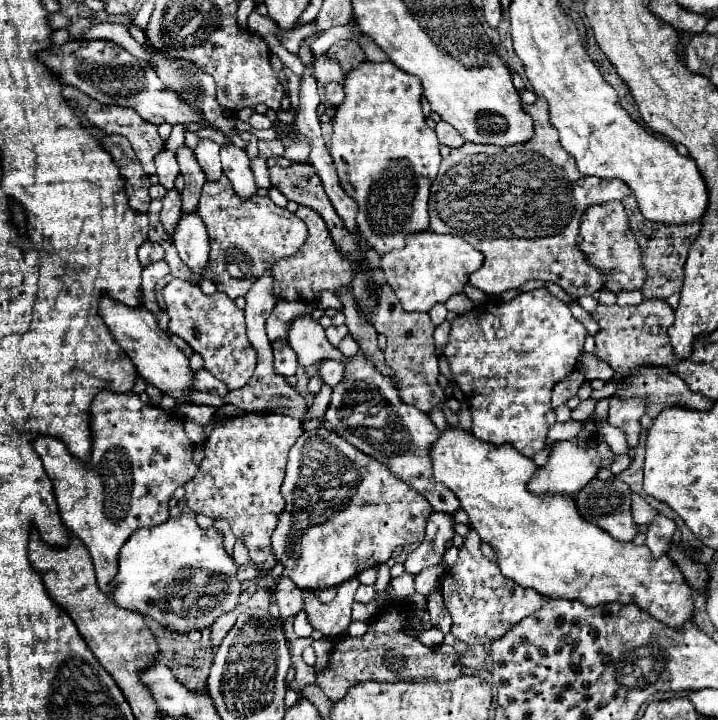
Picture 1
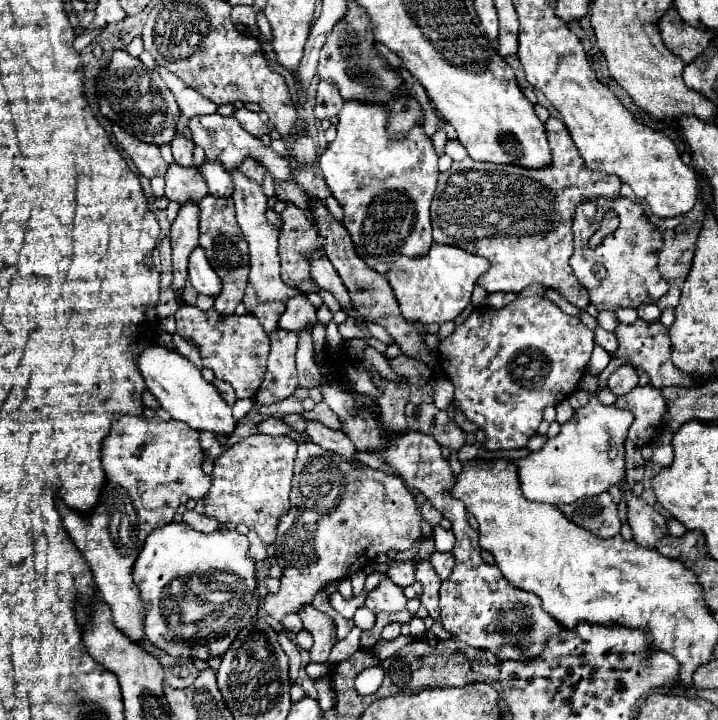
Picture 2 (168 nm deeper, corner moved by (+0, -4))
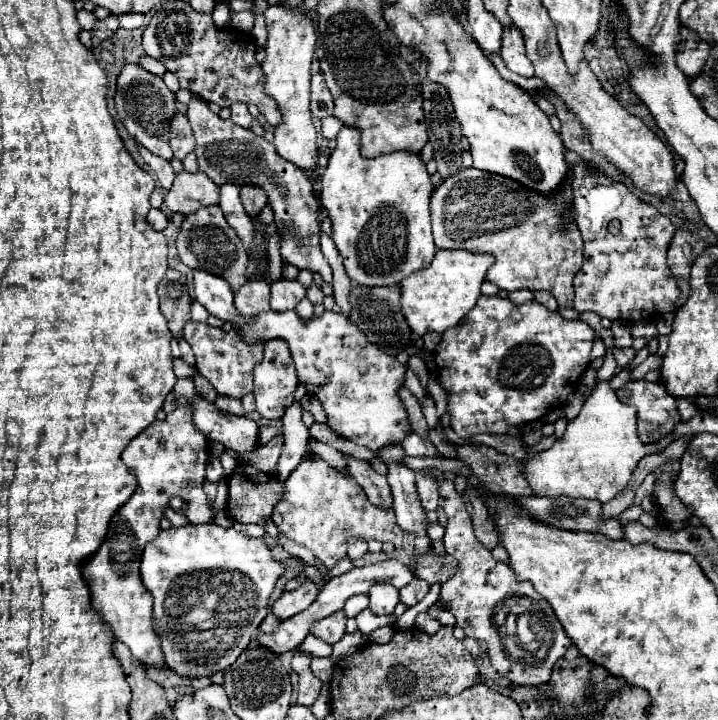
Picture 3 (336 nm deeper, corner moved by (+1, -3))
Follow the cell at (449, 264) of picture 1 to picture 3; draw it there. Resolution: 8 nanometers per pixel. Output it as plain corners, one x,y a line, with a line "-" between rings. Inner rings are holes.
438,250
432,264
402,280
402,312
412,328
412,334
446,332
456,326
474,308
480,298
480,286
486,280
486,270
494,264
490,254
474,254
466,250

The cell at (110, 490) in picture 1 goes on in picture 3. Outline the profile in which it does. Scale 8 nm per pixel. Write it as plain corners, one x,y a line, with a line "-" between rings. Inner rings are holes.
178,404
174,410
174,416
166,416
164,422
154,422
150,428
146,428
138,438
134,438
122,452
122,462
128,466
128,470
136,476
138,480
138,490
134,492
134,496
130,498
128,504
124,504
116,516
110,522
110,530
106,536
106,542
100,546
100,550
82,566
82,574
86,574
86,582
90,586
92,592
92,606
94,610
102,616
102,620
106,624
110,624
114,636
124,642
132,656
144,664
144,666
154,666
154,668
162,668
164,666
164,658
162,658
162,646
158,642
158,636
152,628
152,596
150,592
144,588
142,580
140,580
140,558
142,558
142,550
148,542
152,542
158,532
160,532
160,518
164,516
164,508
168,506
168,500
172,496
180,496
182,500
188,502
190,512
188,512
188,520
190,522
210,522
212,520
212,506
208,504
206,492
204,492
204,482
206,482
206,464
208,464
208,440
206,436
194,426
192,422
192,408
186,404

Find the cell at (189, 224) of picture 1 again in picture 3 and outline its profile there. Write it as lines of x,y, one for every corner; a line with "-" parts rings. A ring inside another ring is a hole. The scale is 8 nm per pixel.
194,270
194,296
212,316
220,318
222,322
230,322
232,328
236,328
242,340
248,344
266,344
268,340
274,338
284,340
292,352
298,382
306,386
308,392
314,392
316,398
322,402
322,408
328,418
326,424
334,434
352,440
356,444
362,444
370,450
380,450
390,444
400,444
412,432
408,412
398,396
398,390
404,386
406,366
400,364
394,356
384,354
378,346
370,344
366,336
358,330
358,326
354,326
342,312
324,312
322,316
312,316
310,320
302,320
298,318
296,310
286,310
286,312
268,310
262,312
260,316
248,318
236,310
234,292
230,290
230,284
218,276
206,274
204,270

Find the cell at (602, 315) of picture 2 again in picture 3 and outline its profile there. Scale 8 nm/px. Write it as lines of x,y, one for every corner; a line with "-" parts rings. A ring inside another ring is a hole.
614,322
612,332
614,332
614,336
616,336
614,346
618,346
618,348
628,348
628,346
632,346
634,338
632,338
630,328
628,328
626,324
622,324
622,322

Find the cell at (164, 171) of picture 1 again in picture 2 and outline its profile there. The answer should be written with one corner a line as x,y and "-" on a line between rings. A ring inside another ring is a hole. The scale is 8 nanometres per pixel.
171,163
165,173
165,197
169,201
187,203
201,201
207,195
207,185
197,169
185,169
177,163

